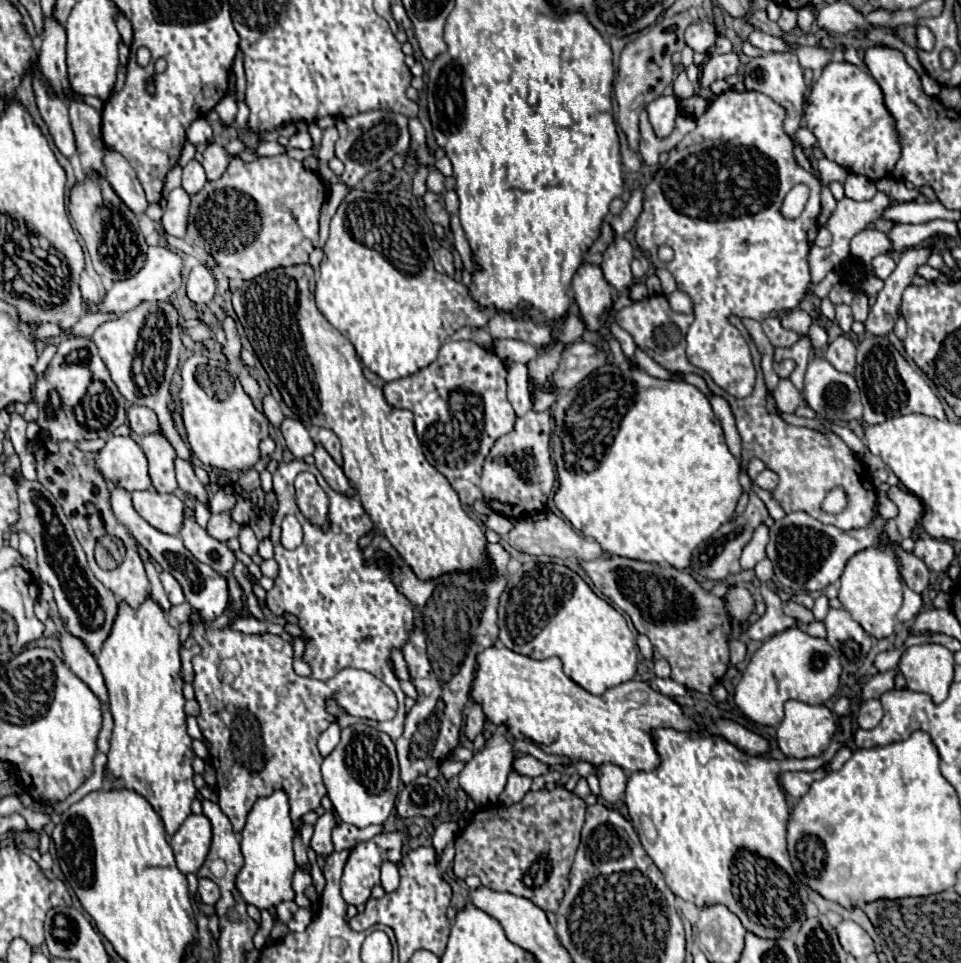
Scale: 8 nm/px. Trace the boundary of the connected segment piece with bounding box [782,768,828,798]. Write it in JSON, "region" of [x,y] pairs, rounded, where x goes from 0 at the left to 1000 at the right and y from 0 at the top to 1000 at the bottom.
{"region":[[[851,798],[851,800],[847,800],[847,802],[818,802],[818,804],[814,806],[814,814],[816,814],[818,822],[820,822],[824,829],[835,829],[835,827],[841,822],[843,814],[845,814],[847,810],[857,808],[860,804],[862,804],[862,802],[860,802],[857,798]]]}

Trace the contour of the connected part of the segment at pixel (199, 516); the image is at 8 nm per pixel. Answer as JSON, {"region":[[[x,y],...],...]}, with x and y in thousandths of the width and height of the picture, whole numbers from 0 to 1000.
{"region":[[[197,514],[198,519],[200,519],[203,523],[203,538],[204,542],[210,548],[214,548],[216,540],[219,539],[220,533],[210,522],[206,521],[204,517]]]}

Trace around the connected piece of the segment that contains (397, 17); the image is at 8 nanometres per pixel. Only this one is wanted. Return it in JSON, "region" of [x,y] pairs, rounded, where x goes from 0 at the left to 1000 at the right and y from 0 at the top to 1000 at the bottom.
{"region":[[[413,6],[412,8],[408,8],[408,16],[412,24],[416,28],[420,28],[419,30],[425,31],[429,29],[429,24],[426,21],[422,10],[419,6]]]}

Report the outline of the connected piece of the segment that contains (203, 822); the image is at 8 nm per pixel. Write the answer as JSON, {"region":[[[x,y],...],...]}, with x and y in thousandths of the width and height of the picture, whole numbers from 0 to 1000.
{"region":[[[198,845],[191,856],[177,868],[177,879],[189,908],[206,906],[212,897],[221,874],[219,852],[212,845]]]}

